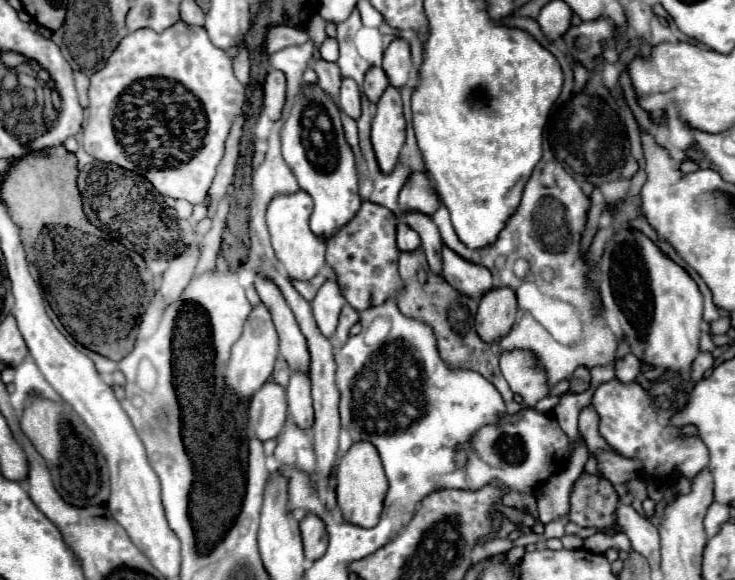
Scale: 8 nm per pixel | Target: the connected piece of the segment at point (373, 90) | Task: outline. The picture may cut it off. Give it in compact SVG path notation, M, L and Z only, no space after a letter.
M372 66L364 76L364 94L368 96L368 100L378 102L378 96L382 96L386 86L388 86L388 78L384 70L378 66Z

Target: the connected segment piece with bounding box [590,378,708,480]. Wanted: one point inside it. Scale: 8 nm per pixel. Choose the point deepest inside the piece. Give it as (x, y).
(628, 421)

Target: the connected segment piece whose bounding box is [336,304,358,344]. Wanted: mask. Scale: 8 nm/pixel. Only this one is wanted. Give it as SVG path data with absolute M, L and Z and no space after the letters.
M346 304L346 306L342 308L340 324L338 324L338 330L336 330L336 340L338 340L340 344L344 344L344 342L346 342L348 332L350 332L350 328L352 328L356 322L358 322L358 312Z

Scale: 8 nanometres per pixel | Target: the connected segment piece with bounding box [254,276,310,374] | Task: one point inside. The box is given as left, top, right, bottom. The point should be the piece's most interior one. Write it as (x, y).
(293, 347)

